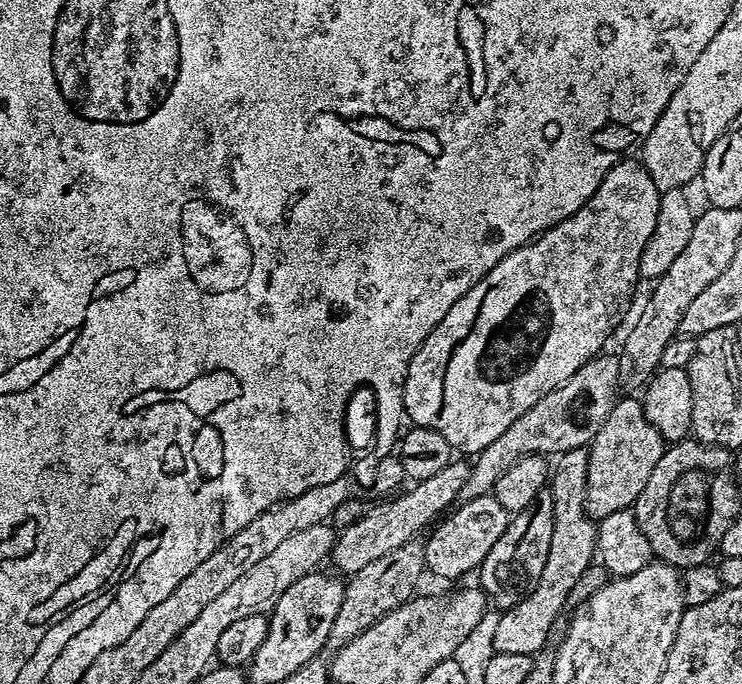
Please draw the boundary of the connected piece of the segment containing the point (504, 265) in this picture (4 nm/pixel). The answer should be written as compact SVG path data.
M621 158L608 171L606 178L602 178L598 190L594 190L590 199L573 216L558 222L541 236L499 260L478 283L470 286L470 290L466 290L462 298L458 298L458 302L454 302L454 306L450 306L450 310L446 310L446 318L442 318L442 322L438 322L438 326L430 330L422 346L418 346L414 358L410 358L410 366L404 379L404 414L409 421L412 419L411 423L415 427L429 428L442 434L442 438L446 438L446 442L450 442L450 446L457 453L481 452L486 446L490 446L490 442L494 442L494 438L500 437L506 431L506 426L510 426L510 422L515 422L519 416L526 414L526 410L530 410L530 406L534 406L538 398L550 394L550 390L561 388L579 368L586 366L586 362L590 362L605 351L604 343L613 335L618 317L622 310L627 309L636 280L641 277L642 250L646 250L646 242L650 242L650 234L654 234L654 222L658 222L661 191L654 186L654 178L650 178L650 174L639 159L628 159L632 158Z

